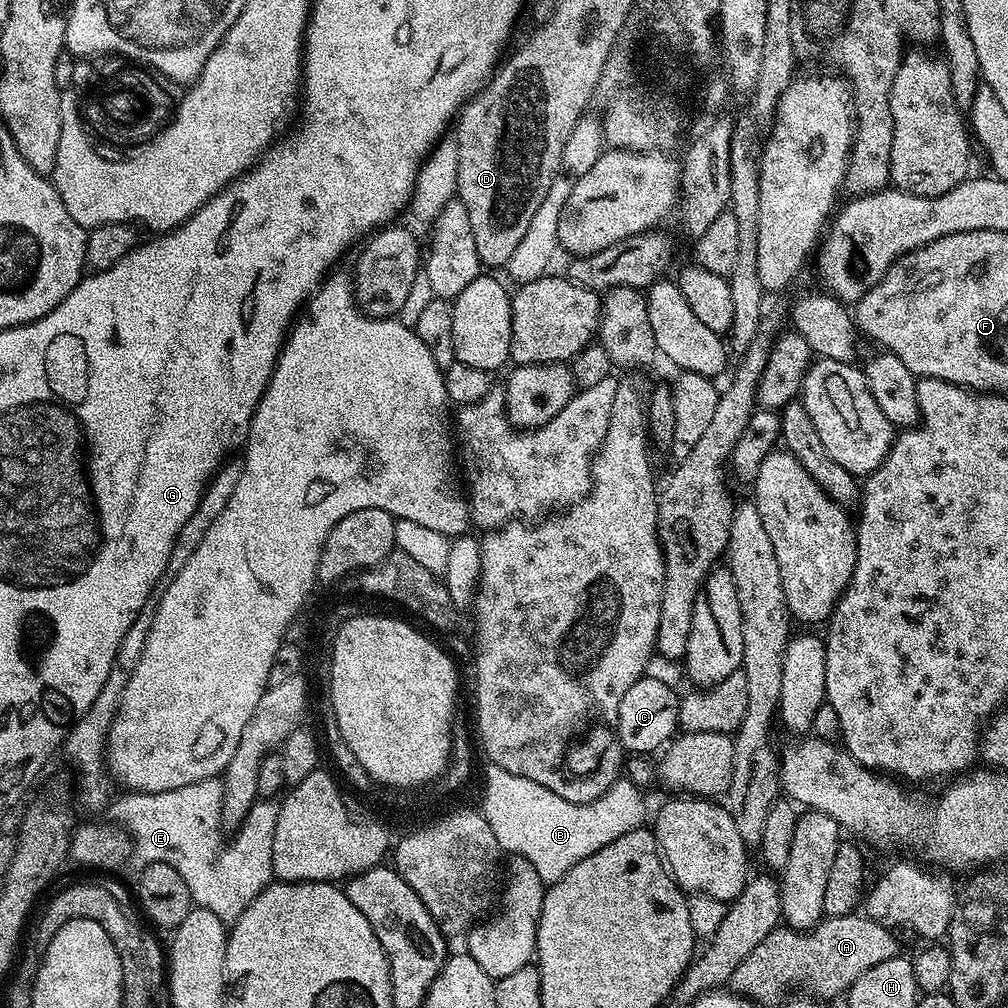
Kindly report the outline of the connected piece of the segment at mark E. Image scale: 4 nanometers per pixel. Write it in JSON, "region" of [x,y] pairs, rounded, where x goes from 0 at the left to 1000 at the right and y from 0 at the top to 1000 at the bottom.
{"region":[[[211,772],[188,780],[177,780],[177,784],[128,785],[120,794],[112,793],[106,799],[105,807],[108,814],[114,815],[127,826],[136,858],[165,855],[165,859],[173,859],[177,867],[187,871],[191,898],[208,903],[208,907],[216,907],[219,915],[228,919],[240,907],[240,903],[244,903],[244,899],[248,899],[248,895],[252,895],[252,891],[256,891],[256,887],[260,887],[260,883],[271,876],[272,819],[276,815],[276,801],[269,793],[255,793],[244,812],[233,822],[234,830],[223,841],[218,841],[218,797],[221,791],[221,777]]]}

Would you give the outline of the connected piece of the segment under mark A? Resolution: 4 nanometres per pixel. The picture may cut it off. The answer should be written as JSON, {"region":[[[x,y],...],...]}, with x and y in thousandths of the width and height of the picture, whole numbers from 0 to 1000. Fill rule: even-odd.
{"region":[[[848,906],[818,910],[801,925],[781,919],[771,919],[733,955],[725,967],[722,978],[729,987],[747,992],[755,999],[768,997],[771,999],[781,989],[780,984],[790,975],[800,978],[799,983],[811,991],[823,992],[829,988],[836,989],[859,962],[894,947],[895,940],[888,929],[890,928],[884,922],[856,907]]]}

